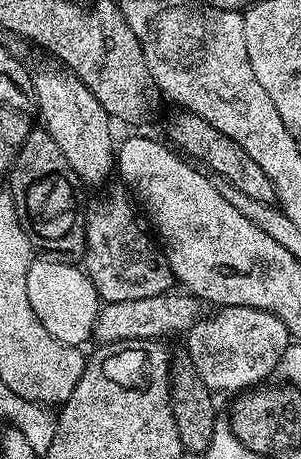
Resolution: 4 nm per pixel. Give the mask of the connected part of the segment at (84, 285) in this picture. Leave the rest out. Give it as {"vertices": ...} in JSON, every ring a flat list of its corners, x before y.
{"vertices":[[51,257,32,258,27,270,29,305,33,313,37,313,41,325,45,325,47,332,57,337,57,341,70,347,82,348,83,342,92,338,99,316,101,300,98,291,82,266,74,267,71,264,74,262,64,261,59,257,47,258]]}

